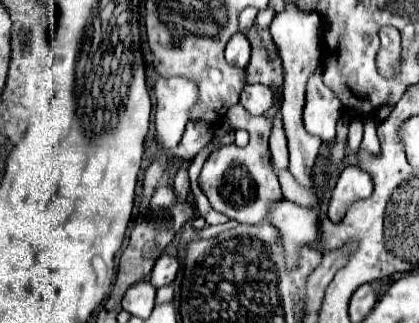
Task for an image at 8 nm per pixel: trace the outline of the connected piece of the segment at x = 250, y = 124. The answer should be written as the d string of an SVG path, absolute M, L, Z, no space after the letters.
M240 104L232 106L228 110L226 118L228 118L228 124L232 128L248 130L250 142L244 148L230 144L230 146L224 146L224 148L212 152L202 166L202 172L198 176L198 186L206 194L206 198L210 200L214 210L222 212L224 216L228 216L236 222L258 224L258 222L266 220L268 210L270 210L268 206L274 200L282 198L278 176L272 170L270 150L268 150L268 136L270 136L272 120L264 118L264 116L256 118L256 116L248 114L244 110L244 106L240 106Z

